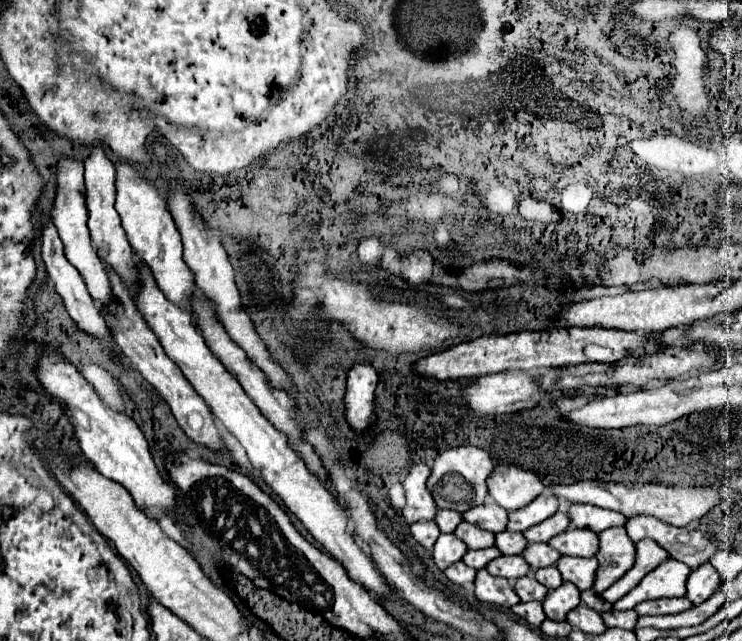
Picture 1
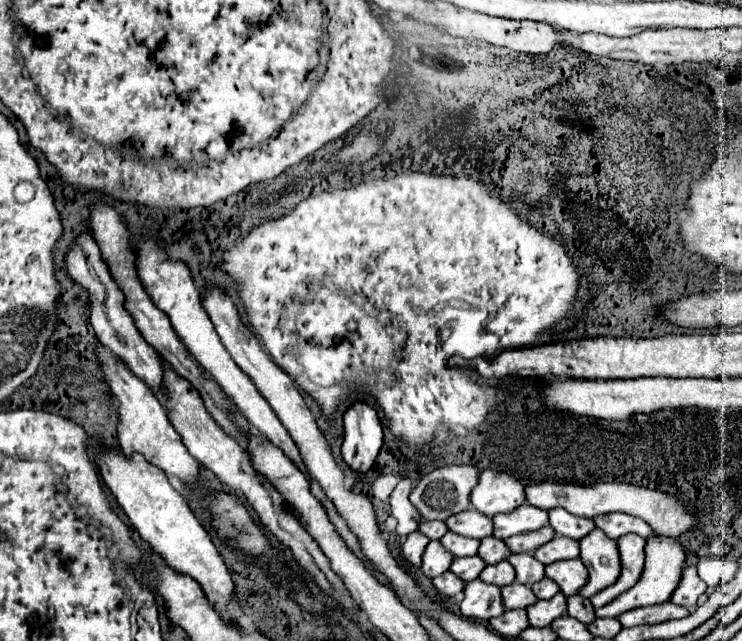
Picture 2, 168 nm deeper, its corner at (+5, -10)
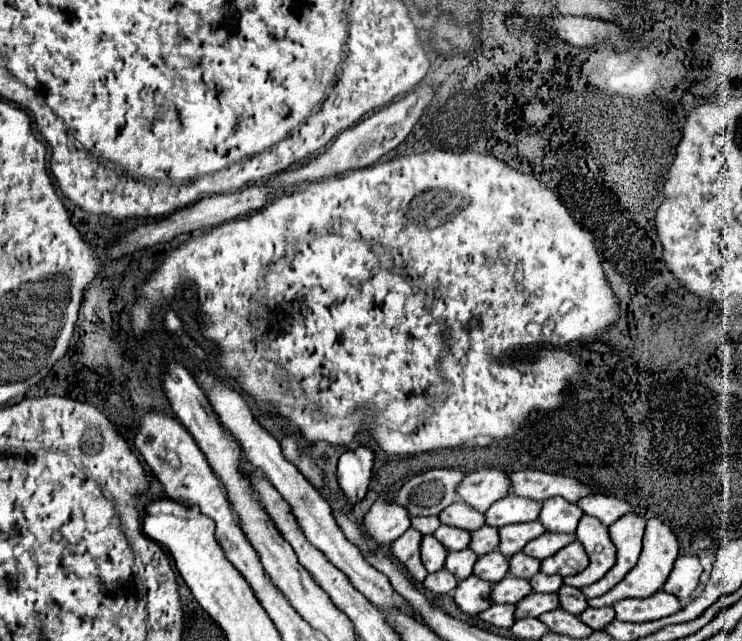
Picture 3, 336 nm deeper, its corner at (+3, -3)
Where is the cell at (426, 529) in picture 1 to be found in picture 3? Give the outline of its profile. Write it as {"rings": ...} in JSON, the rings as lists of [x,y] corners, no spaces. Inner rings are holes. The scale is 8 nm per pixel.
{"rings":[[[410,527],[392,545],[392,553],[402,561],[402,565],[412,573],[416,581],[424,581],[424,577],[428,575],[420,559],[420,541],[422,541],[422,535]]]}

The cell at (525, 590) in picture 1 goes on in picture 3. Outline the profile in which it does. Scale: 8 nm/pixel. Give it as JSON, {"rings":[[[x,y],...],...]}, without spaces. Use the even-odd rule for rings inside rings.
{"rings":[[[506,575],[492,587],[492,601],[494,603],[520,603],[532,591],[526,579],[518,579],[514,575]]]}

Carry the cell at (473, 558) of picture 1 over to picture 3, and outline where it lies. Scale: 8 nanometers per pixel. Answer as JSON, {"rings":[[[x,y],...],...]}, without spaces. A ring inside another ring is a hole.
{"rings":[[[464,549],[464,551],[448,553],[444,567],[446,567],[456,579],[466,579],[466,577],[472,575],[476,561],[478,561],[478,555],[476,555],[472,549]]]}

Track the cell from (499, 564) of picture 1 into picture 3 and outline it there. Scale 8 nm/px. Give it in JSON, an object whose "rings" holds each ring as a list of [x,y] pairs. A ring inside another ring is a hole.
{"rings":[[[492,551],[484,557],[480,557],[480,561],[474,565],[474,575],[482,577],[484,581],[490,581],[490,583],[498,583],[500,579],[504,579],[508,575],[508,557],[498,553],[498,551]]]}

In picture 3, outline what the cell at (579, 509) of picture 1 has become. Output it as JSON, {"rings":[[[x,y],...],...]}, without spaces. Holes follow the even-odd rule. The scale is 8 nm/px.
{"rings":[[[554,497],[542,505],[540,523],[554,533],[574,533],[582,515],[582,509],[578,509],[574,503],[562,497]]]}

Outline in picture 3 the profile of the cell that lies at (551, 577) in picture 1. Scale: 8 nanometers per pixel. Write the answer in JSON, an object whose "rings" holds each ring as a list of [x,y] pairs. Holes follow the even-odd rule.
{"rings":[[[538,573],[530,579],[530,585],[536,593],[556,593],[562,587],[562,577],[560,575],[546,575],[546,573]]]}

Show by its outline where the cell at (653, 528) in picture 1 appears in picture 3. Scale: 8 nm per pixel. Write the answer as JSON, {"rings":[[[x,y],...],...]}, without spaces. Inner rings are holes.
{"rings":[[[592,495],[592,497],[584,497],[582,501],[576,503],[586,515],[592,515],[596,519],[602,521],[602,525],[610,527],[614,521],[618,521],[620,517],[624,517],[626,513],[634,513],[634,509],[616,497],[606,497],[606,495]]]}

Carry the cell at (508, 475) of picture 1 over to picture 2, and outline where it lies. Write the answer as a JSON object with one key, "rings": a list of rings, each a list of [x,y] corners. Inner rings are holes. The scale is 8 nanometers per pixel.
{"rings":[[[484,470],[470,494],[470,502],[478,512],[492,518],[494,514],[512,512],[524,504],[524,486],[506,472]]]}

